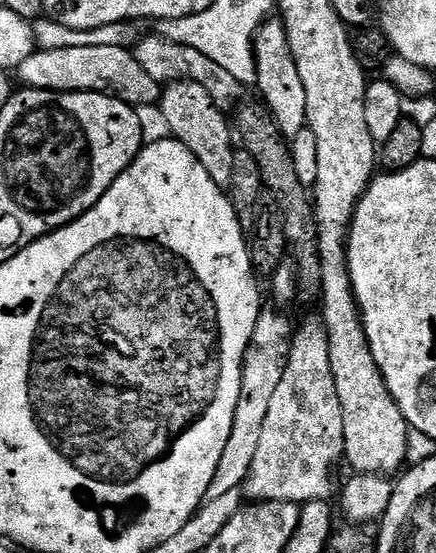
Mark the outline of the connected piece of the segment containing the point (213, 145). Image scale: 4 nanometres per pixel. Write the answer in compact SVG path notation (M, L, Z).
M191 80L173 81L161 89L160 107L164 112L165 120L171 126L171 137L181 142L184 146L188 146L188 150L192 150L192 154L196 154L200 166L204 166L204 170L208 170L212 182L216 182L224 190L229 189L234 183L236 171L236 165L234 165L234 144L236 148L236 140L232 135L232 124L228 119L227 113L218 108L216 102L212 102L208 90L204 90L204 86L200 86Z

